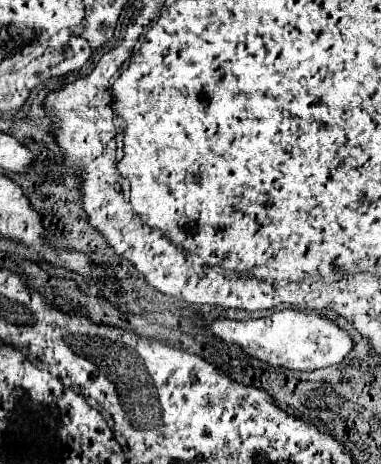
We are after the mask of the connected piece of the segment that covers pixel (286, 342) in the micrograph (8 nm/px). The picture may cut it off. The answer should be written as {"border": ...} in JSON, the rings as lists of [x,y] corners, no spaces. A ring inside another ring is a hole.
{"border":[[[284,309],[274,313],[272,317],[252,319],[252,321],[230,321],[230,319],[214,319],[204,327],[222,343],[240,345],[248,355],[270,363],[288,367],[292,371],[314,371],[320,367],[330,367],[332,363],[342,363],[344,357],[352,351],[352,337],[340,329],[332,319],[326,319],[314,311],[296,311]]]}

